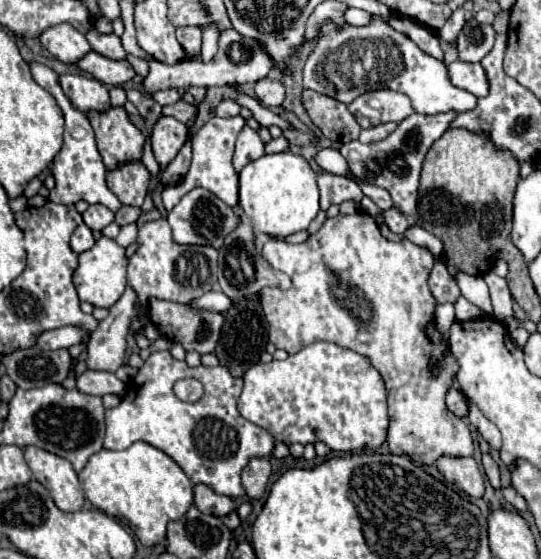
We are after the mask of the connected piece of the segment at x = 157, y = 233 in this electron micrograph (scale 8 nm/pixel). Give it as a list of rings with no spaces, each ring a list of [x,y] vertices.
[[[165,219],[147,221],[139,227],[137,251],[129,259],[127,285],[137,293],[137,301],[147,307],[149,299],[173,303],[189,303],[195,297],[211,291],[217,283],[217,251],[209,245],[179,245],[171,237],[171,227]]]

